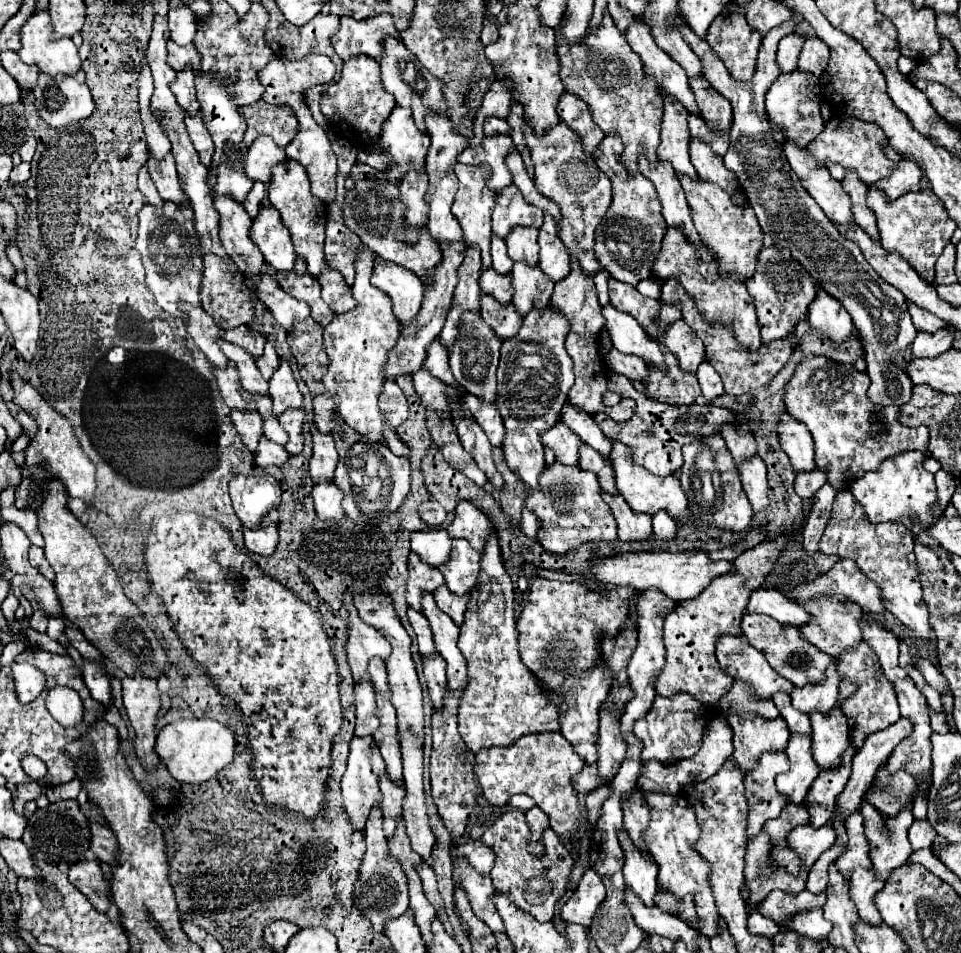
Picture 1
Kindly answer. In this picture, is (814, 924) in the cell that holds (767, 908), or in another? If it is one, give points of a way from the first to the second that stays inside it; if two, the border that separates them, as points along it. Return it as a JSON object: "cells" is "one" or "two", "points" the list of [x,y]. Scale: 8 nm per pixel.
{"cells":"two","points":[[782,926],[782,924],[786,922],[787,919],[794,918],[794,916],[798,914],[799,911],[815,910],[816,908],[822,908]]}

